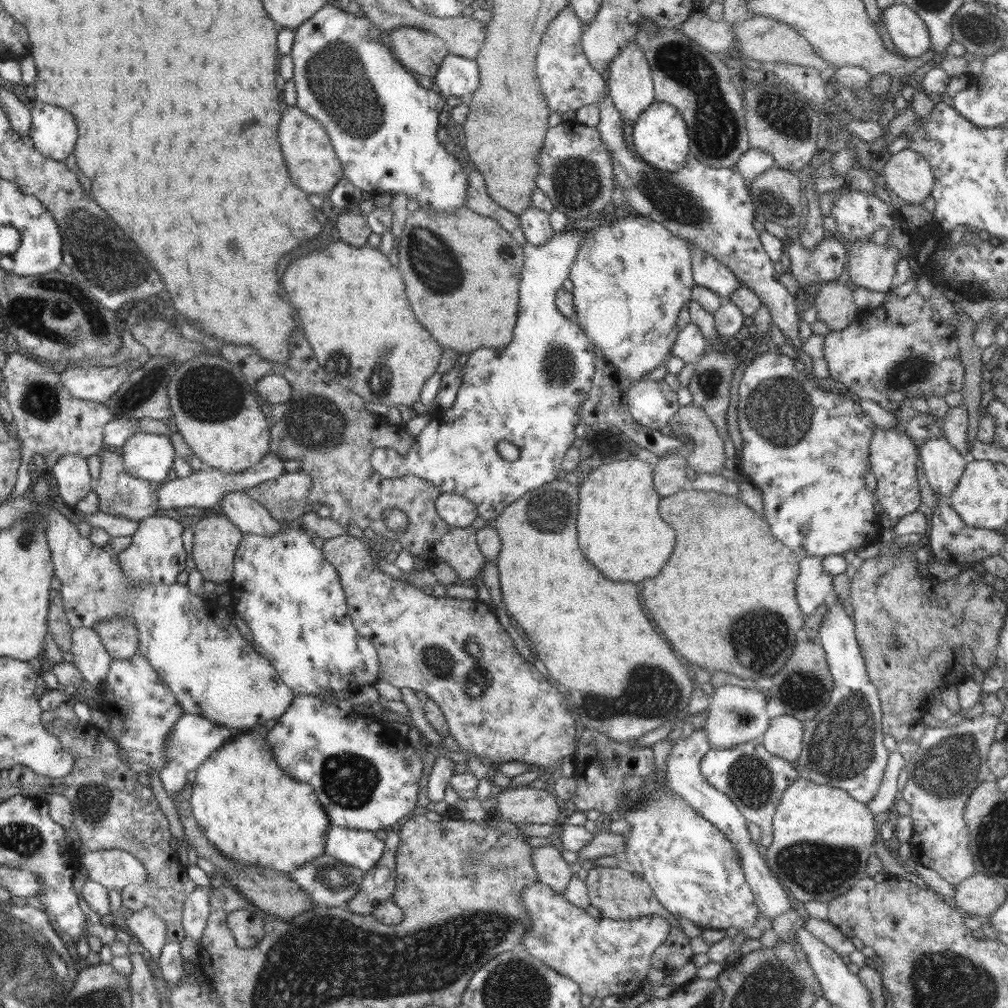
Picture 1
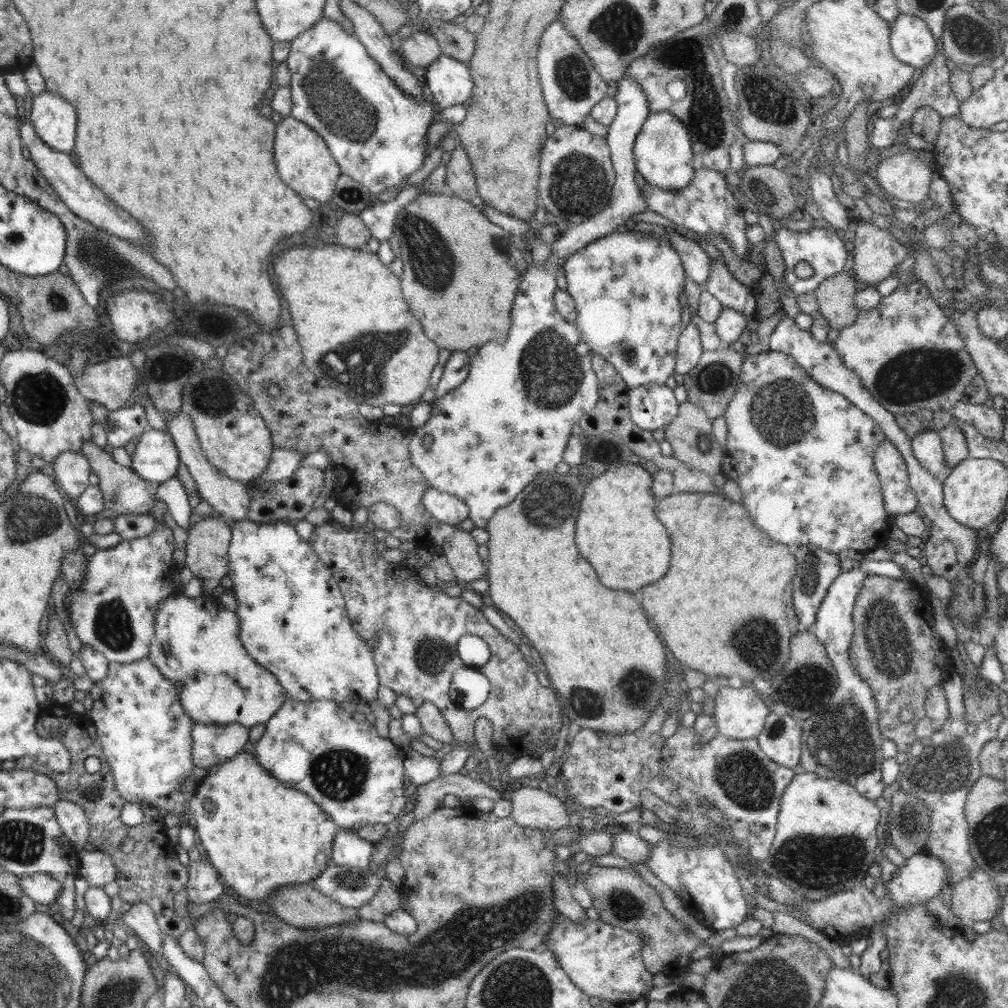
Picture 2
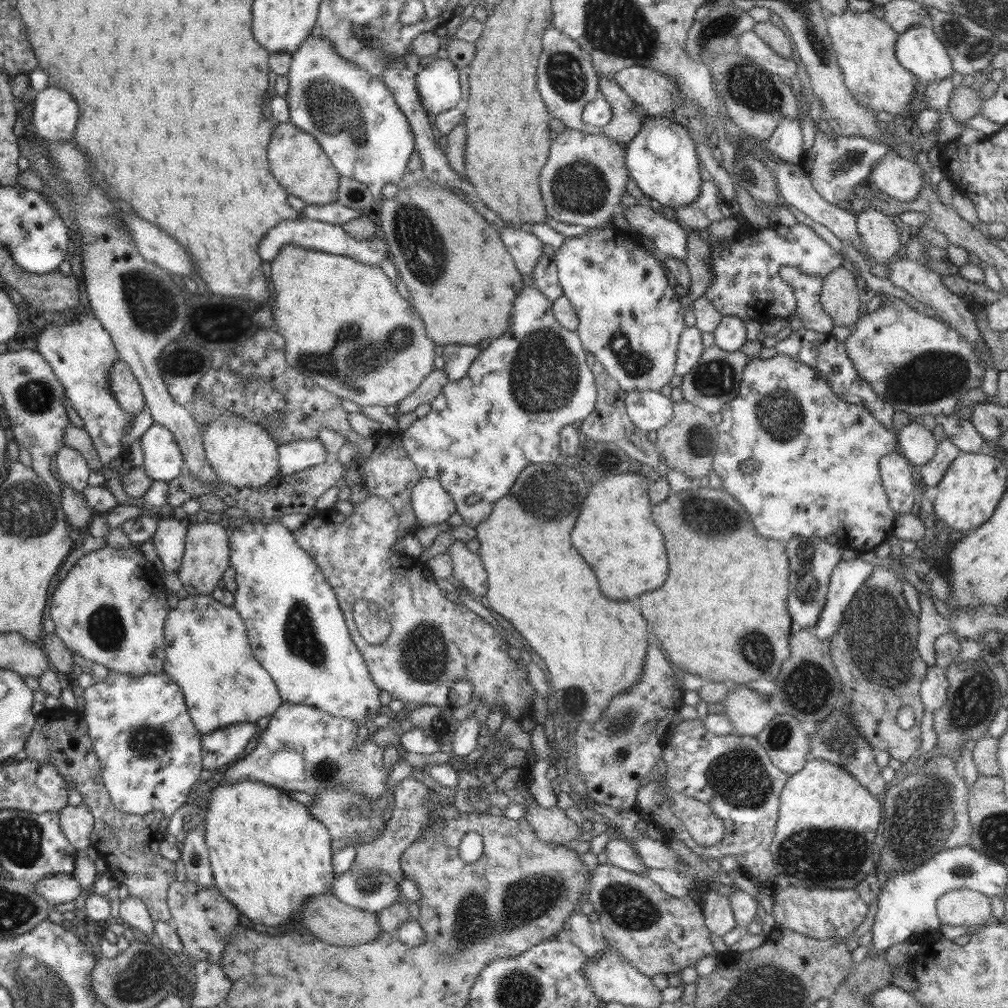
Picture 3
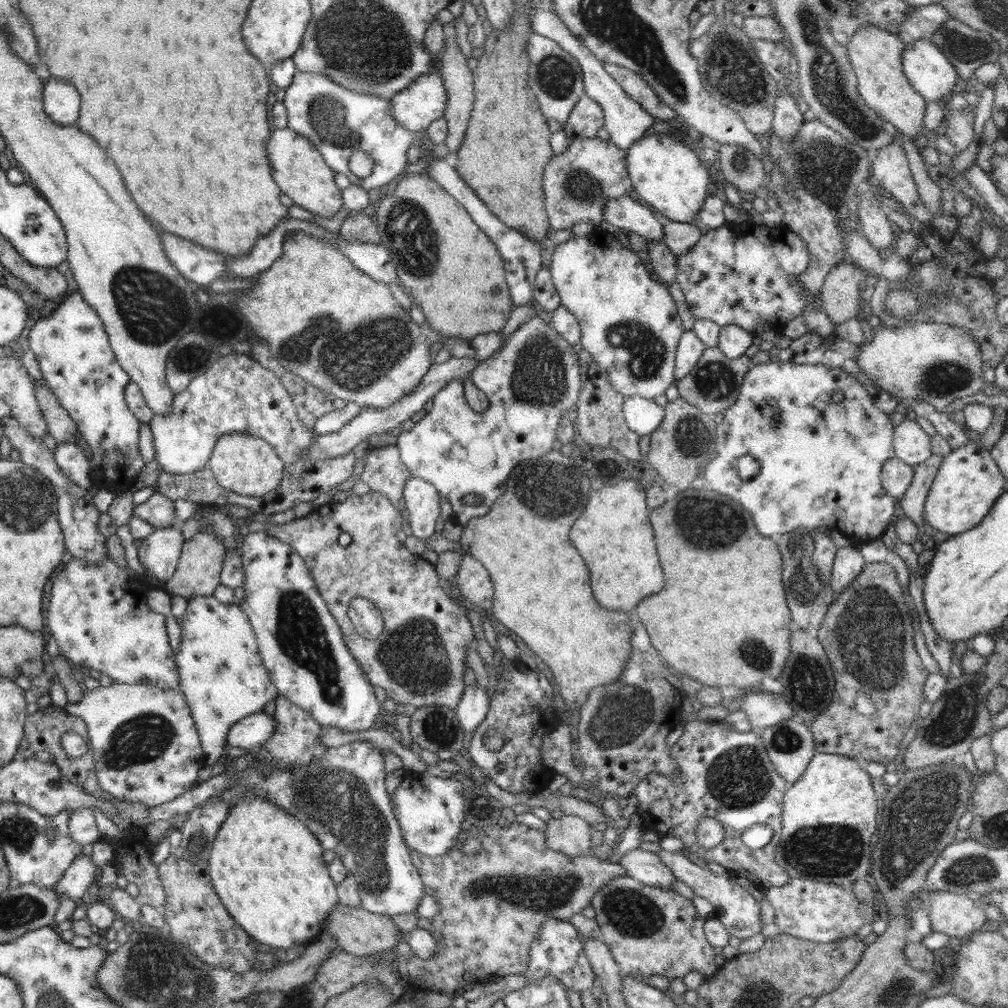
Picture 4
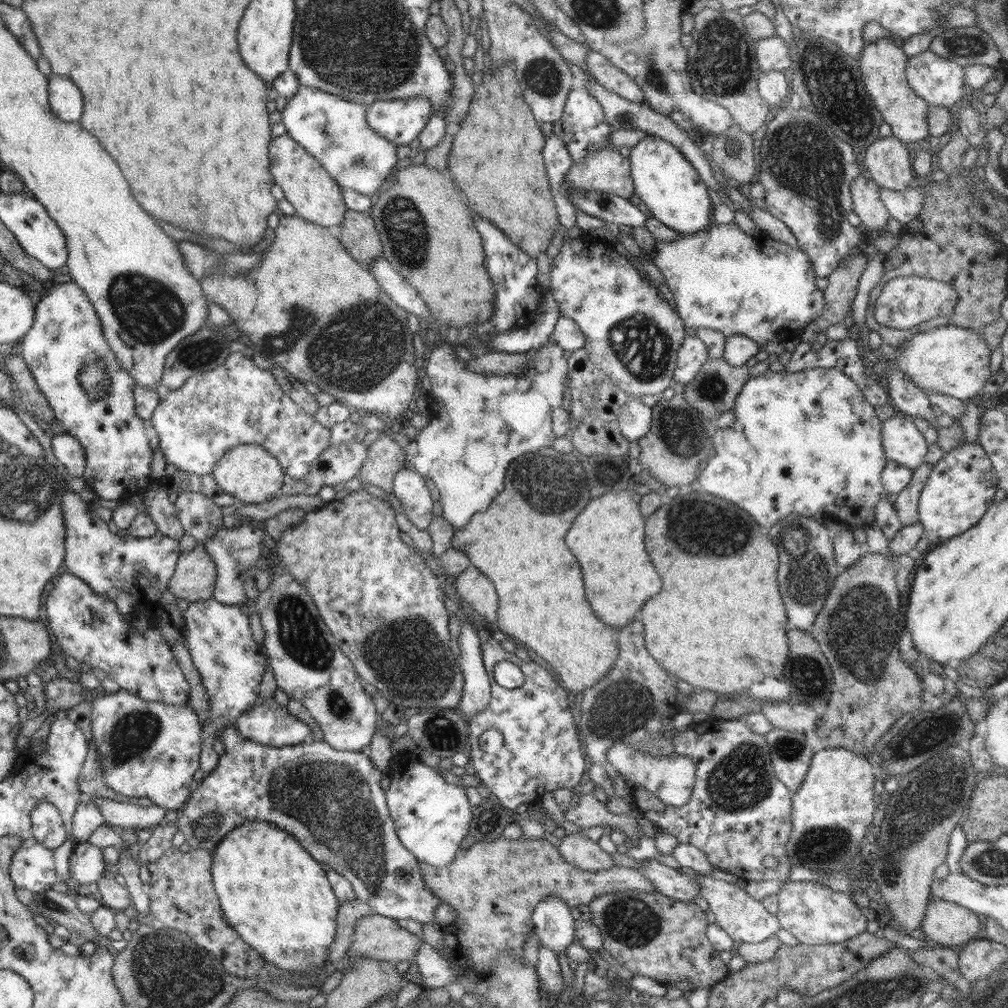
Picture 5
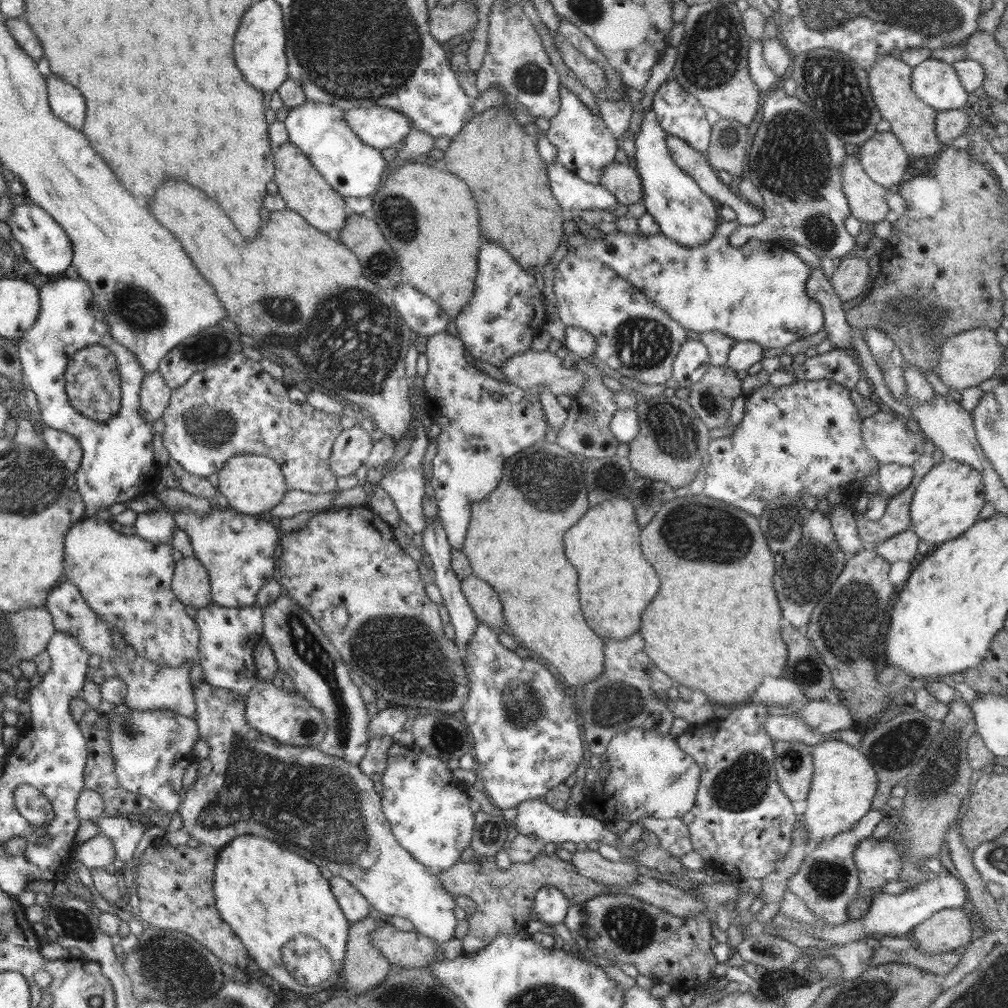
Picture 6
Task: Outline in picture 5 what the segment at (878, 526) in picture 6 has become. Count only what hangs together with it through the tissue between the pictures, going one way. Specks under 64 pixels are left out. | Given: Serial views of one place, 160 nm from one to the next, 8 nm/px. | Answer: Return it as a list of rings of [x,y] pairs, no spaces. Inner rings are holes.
[[[924,462],[913,470],[910,482],[899,493],[893,496],[897,515],[903,526],[919,523],[918,503],[926,479],[932,472],[934,464]]]

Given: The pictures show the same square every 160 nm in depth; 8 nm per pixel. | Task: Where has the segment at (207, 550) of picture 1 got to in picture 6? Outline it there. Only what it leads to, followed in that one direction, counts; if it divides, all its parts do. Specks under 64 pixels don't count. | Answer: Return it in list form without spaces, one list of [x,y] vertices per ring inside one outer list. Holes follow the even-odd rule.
[[[183,557],[175,562],[172,592],[184,605],[204,608],[213,602],[206,567],[195,557]]]

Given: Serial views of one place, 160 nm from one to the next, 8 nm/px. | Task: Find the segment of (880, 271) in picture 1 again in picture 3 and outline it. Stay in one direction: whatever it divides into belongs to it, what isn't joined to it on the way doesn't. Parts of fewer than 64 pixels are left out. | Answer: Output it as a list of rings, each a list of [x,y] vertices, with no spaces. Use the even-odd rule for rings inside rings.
[[[873,206],[855,215],[859,237],[875,264],[884,264],[901,255],[904,244],[891,217]]]

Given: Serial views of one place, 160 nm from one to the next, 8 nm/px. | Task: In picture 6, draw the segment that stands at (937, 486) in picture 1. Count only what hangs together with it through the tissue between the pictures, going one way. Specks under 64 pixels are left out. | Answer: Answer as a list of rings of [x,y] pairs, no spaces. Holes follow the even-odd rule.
[[[882,409],[862,420],[861,439],[867,451],[880,464],[913,466],[913,464],[924,454],[923,438],[906,427],[892,411]]]

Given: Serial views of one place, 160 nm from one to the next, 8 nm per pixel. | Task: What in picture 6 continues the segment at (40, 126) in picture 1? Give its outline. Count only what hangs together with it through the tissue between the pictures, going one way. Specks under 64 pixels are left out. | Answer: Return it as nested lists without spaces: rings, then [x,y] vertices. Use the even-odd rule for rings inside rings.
[[[54,73],[45,77],[47,82],[47,97],[52,112],[72,128],[81,130],[86,116],[84,96],[64,80],[58,80]]]

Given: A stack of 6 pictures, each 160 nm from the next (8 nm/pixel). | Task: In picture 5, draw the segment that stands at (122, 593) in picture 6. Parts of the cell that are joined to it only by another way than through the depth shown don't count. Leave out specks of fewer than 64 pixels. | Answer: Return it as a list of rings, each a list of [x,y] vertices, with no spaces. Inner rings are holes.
[[[67,482],[66,486],[63,498],[65,572],[81,578],[96,594],[108,600],[114,600],[120,592],[128,592],[135,600],[136,610],[146,615],[148,627],[158,629],[170,648],[176,643],[187,645],[185,619],[168,588],[181,552],[180,539],[170,538],[160,531],[150,538],[120,537],[108,529],[107,522],[89,510],[90,503],[82,501]]]

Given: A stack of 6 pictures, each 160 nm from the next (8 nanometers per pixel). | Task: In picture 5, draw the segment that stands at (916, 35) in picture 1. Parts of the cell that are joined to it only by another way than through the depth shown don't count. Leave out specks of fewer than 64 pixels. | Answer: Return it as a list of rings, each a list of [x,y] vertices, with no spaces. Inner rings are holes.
[[[925,50],[912,58],[907,59],[905,73],[910,88],[930,105],[955,109],[955,104],[961,100],[965,87],[965,70],[963,66],[938,56],[930,50]]]

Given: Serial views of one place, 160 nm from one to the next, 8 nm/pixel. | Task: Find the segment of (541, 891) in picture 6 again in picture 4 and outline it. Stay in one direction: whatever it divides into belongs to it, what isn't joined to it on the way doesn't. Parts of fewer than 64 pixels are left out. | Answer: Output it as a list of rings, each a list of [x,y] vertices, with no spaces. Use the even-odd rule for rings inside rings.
[[[553,916],[541,922],[539,931],[531,942],[528,958],[528,968],[522,973],[526,973],[530,979],[520,989],[525,989],[528,985],[533,985],[549,976],[557,978],[557,981],[564,985],[568,996],[570,990],[581,993],[585,990],[590,991],[590,988],[594,986],[595,974],[584,952],[584,940],[569,921]]]

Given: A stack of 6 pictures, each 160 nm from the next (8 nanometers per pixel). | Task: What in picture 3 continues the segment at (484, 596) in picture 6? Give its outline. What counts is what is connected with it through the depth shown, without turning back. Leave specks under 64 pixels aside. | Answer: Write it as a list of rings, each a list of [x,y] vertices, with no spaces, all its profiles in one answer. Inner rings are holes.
[[[461,540],[448,546],[447,553],[453,562],[453,576],[461,582],[462,590],[478,599],[487,596],[487,572],[479,554],[470,551]]]

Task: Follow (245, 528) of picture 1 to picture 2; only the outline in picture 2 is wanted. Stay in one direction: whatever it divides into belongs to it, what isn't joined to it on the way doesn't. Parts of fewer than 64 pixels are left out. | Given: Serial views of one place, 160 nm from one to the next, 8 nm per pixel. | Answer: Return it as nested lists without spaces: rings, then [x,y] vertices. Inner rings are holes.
[[[178,412],[178,416],[174,418],[168,418],[165,420],[165,424],[168,427],[169,435],[173,438],[176,445],[179,462],[187,467],[190,476],[194,479],[195,489],[201,496],[202,500],[206,500],[210,506],[216,511],[215,514],[222,514],[227,516],[232,521],[244,521],[247,519],[247,512],[249,511],[249,494],[245,483],[228,478],[225,474],[222,474],[215,466],[212,466],[204,451],[201,449],[197,434],[190,421],[190,418],[184,414],[184,412]]]

